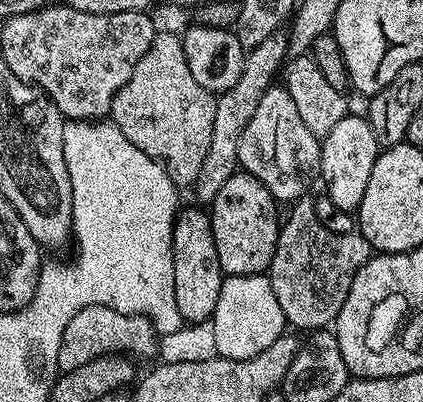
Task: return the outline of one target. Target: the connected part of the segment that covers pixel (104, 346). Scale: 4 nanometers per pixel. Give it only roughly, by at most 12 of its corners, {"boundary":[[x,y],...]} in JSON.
{"boundary":[[103,305],[76,311],[58,352],[62,373],[109,353],[153,358],[146,317]]}

